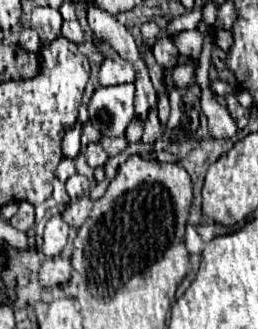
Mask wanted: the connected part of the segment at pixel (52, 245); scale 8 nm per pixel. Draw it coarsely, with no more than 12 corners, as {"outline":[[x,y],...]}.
{"outline":[[62,214],[46,222],[42,252],[58,256],[68,228]]}

